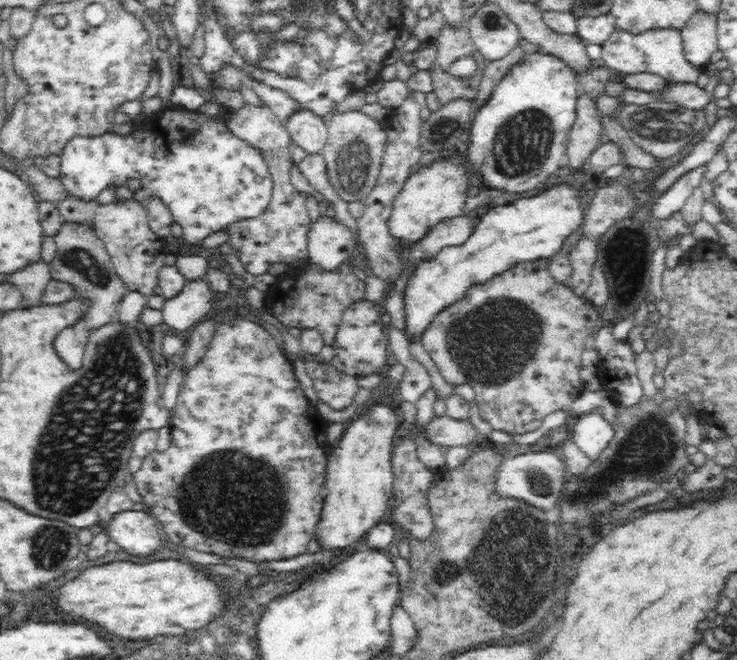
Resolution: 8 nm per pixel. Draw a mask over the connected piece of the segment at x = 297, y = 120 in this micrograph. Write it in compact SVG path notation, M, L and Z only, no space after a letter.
M296 107L283 118L283 125L293 142L307 153L321 152L327 138L327 124L323 117L304 107Z

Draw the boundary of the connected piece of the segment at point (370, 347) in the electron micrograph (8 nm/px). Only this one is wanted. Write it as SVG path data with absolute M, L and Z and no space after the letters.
M364 297L349 304L343 312L333 342L330 344L334 350L334 358L330 360L330 364L338 373L358 378L376 375L377 372L390 367L393 361L388 354L389 326L385 326L382 322L384 312L383 302L373 302Z

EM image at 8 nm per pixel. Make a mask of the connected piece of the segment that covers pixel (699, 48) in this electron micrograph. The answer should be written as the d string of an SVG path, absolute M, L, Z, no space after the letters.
M696 12L680 35L686 62L703 70L710 56L719 49L715 15Z

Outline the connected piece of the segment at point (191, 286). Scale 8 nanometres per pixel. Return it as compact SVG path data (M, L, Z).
M205 278L190 280L178 296L167 299L160 310L161 320L178 332L186 331L210 312L212 302L214 291L208 281Z

